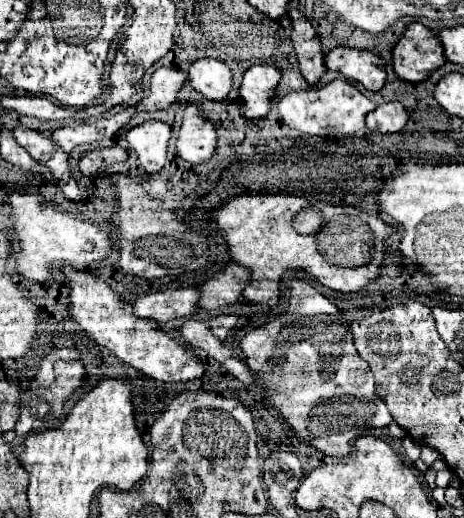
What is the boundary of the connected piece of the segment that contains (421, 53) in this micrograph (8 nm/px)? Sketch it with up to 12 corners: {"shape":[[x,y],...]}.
{"shape":[[410,23],[392,47],[394,73],[424,81],[444,65],[434,31]]}

